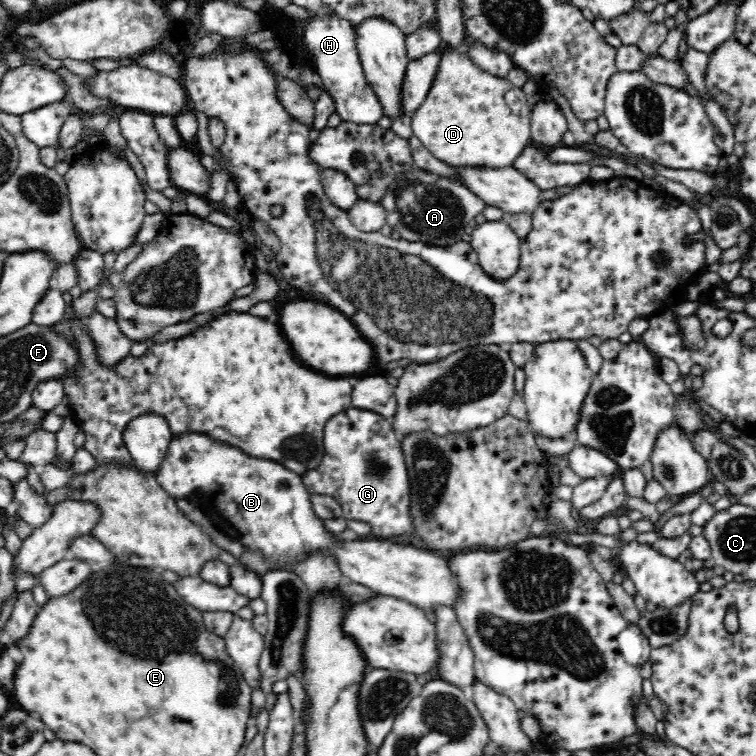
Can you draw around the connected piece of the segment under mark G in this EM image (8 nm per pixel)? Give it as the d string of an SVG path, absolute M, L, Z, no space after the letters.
M354 406L344 409L328 419L324 424L324 458L316 470L308 470L301 477L307 491L334 497L342 507L342 517L346 520L362 520L372 526L372 532L378 536L402 536L410 534L412 517L410 517L410 479L408 467L402 452L402 441L396 436L392 423L386 417L372 410Z

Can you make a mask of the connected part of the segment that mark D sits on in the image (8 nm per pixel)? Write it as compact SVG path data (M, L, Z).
M452 47L442 48L440 51L442 60L440 60L440 68L436 72L436 78L432 82L432 88L428 92L428 96L424 103L420 105L410 116L413 136L416 139L420 139L420 142L436 157L438 160L442 160L446 164L453 167L459 167L460 165L468 167L490 167L490 168L502 168L510 167L513 164L513 160L522 152L522 149L531 142L531 110L532 105L528 105L528 88L516 88L514 84L511 84L507 78L499 78L485 72L484 70L476 67L476 64L472 63L470 57L463 52L462 49L452 49Z

